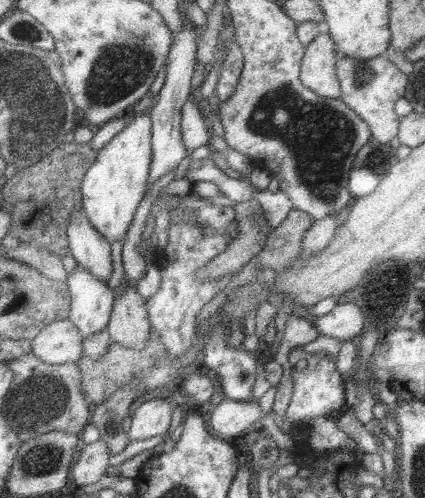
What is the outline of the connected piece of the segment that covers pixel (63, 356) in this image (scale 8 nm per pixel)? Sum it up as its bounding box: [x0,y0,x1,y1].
[33,319,84,364]

